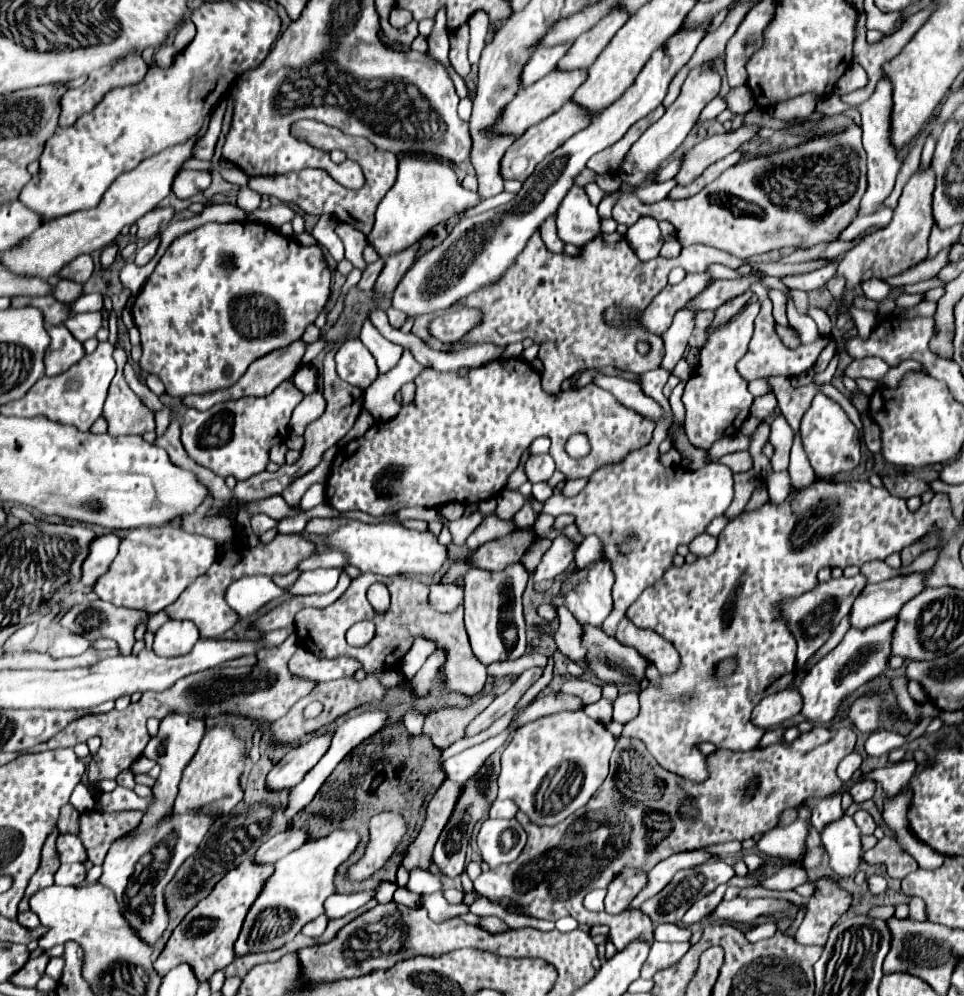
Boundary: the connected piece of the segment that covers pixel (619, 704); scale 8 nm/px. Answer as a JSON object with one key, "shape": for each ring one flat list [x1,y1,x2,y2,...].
{"shape":[[636,692,620,694,618,700,614,702,614,720,626,724,636,716,638,716,638,694]]}

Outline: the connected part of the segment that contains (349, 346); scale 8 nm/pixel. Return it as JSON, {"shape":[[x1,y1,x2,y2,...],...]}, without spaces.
{"shape":[[360,340,344,342,338,348,334,360,338,376,352,386,368,388,378,378,376,360]]}

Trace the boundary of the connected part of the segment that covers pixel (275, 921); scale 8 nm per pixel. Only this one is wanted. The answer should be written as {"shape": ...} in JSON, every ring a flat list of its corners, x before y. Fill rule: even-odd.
{"shape":[[334,830,326,838,306,842,302,848,290,852,274,864,272,876,264,882,262,892,246,914,242,932,234,944,234,954,244,956,250,952,276,950,290,942,306,922,324,912,324,900,334,894,336,868,350,858,360,836,354,830]]}

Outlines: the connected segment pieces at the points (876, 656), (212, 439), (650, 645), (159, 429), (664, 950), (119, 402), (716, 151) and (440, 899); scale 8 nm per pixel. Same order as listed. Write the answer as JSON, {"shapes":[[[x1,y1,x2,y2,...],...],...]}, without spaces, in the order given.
{"shapes":[[[894,618,864,630,850,628,846,636,842,638,842,642,830,654,826,654,804,678,800,686,800,694,804,698,804,706,800,714,818,724,828,724,834,718,842,698,846,698,850,692,864,686,866,682,870,682,872,678,880,676,886,670,886,660,890,656,892,630,894,630]],[[286,380,268,396,220,402,206,412,190,408,182,416,182,444,194,462,210,468,214,474,222,478,232,474,236,480,246,480,262,472,269,462,270,448,286,440,288,422,302,398,304,392,292,380]],[[626,616,620,620,614,636,622,644,638,648,638,652,642,652,642,656,650,656,650,660,654,660,654,666,658,668,658,672,664,676,674,674,682,666,680,654,672,648,672,644,668,640,658,636,654,630,644,630,644,628,634,626]],[[162,408,160,412,156,412,156,434,162,436,166,432,168,424,170,424,170,412,166,408]],[[655,941,646,962,643,964,640,977,652,979,660,969,668,968,677,963,690,947,690,942,668,944,668,942]],[[122,346,114,350,114,360,118,364,118,372,110,384,108,398,104,404,104,418,108,420,108,434,144,434,154,430,154,412,150,412,144,402,130,390,124,380,124,366,128,354]],[[742,126,734,132,726,132,726,134,718,134,718,136,702,140,700,144,696,144,692,150,688,150,682,156,682,166,678,174,674,176,674,180,680,186,694,182,704,172,704,168,708,168,716,160,722,160,746,140,752,140,756,132,758,132,758,126]],[[442,892,422,896,421,905,428,910,429,917,436,921,444,921,454,916,465,915,469,912,469,907,465,904,448,904]]]}

